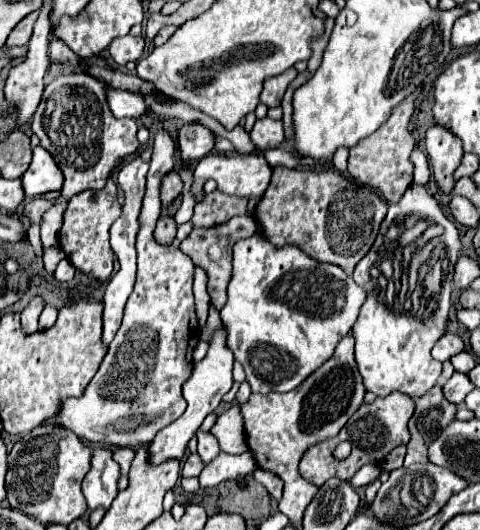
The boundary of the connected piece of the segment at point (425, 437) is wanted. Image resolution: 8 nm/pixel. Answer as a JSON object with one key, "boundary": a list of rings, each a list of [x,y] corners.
{"boundary":[[[439,384],[433,386],[425,396],[417,398],[415,404],[417,404],[415,414],[409,420],[411,440],[407,442],[407,454],[403,462],[405,468],[415,462],[421,462],[421,464],[429,462],[427,448],[441,434],[441,430],[451,424],[451,420],[457,414],[457,404],[449,402],[443,396]]]}

